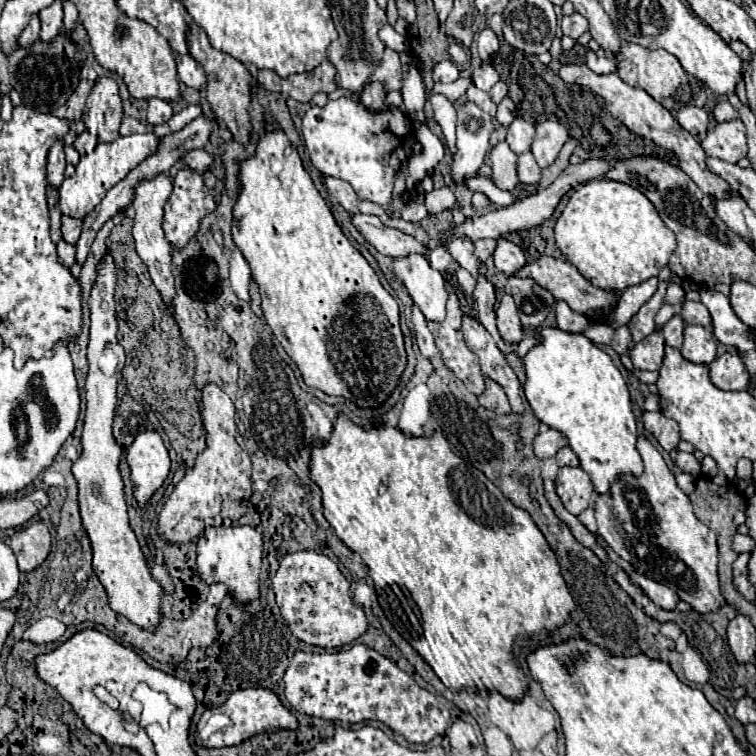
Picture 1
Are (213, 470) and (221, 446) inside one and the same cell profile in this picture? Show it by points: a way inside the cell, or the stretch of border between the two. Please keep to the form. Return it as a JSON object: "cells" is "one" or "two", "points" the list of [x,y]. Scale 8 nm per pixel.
{"cells":"one","points":[[212,463]]}

